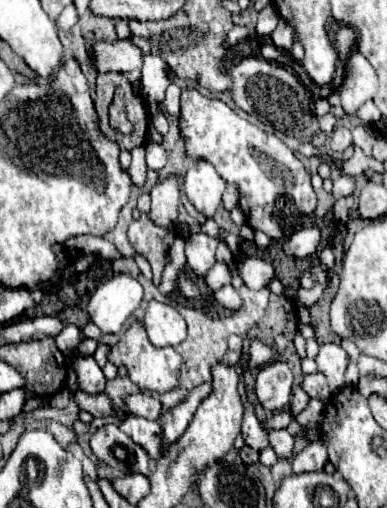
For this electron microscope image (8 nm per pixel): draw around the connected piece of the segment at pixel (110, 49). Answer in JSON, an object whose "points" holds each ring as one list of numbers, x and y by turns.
{"points":[[129,40,115,42,95,42,95,68,97,72,121,72,131,86,141,92,141,68,143,68,143,52]]}

